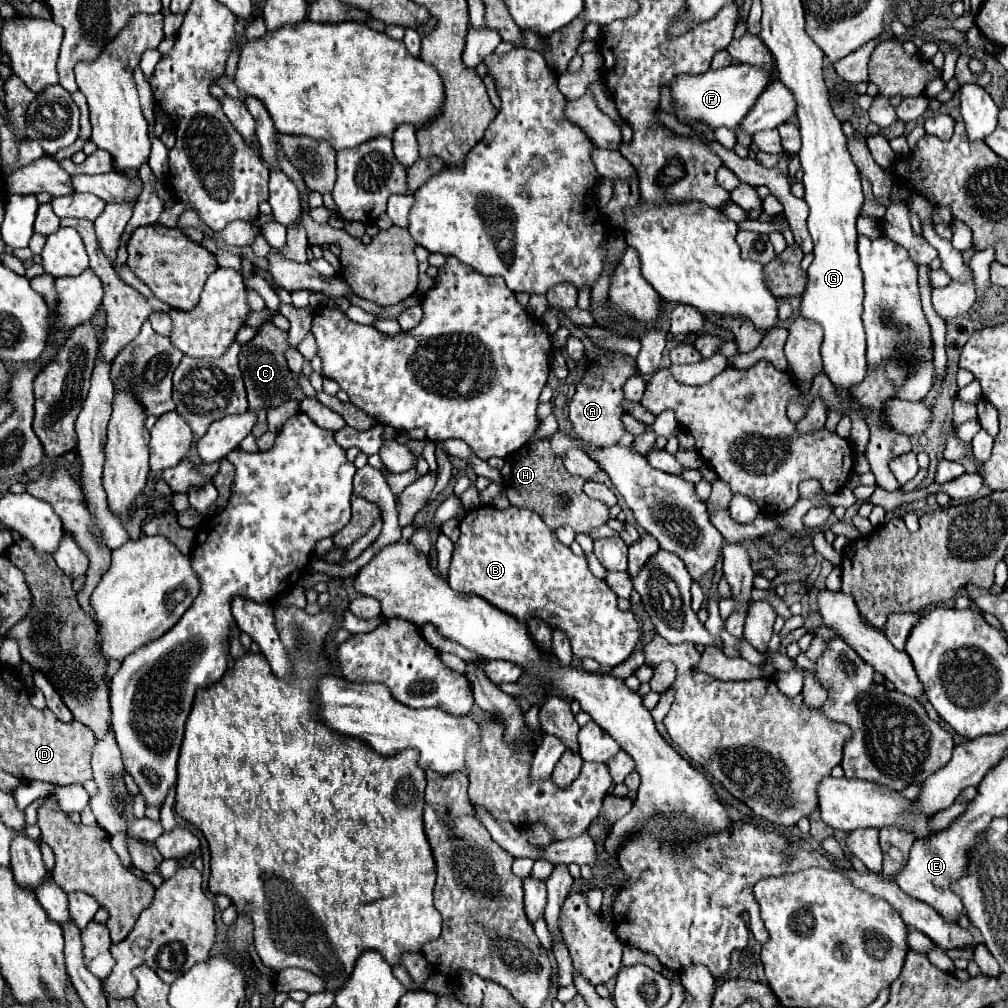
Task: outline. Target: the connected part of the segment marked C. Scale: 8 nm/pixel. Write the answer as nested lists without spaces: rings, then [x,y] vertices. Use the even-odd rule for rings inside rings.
[[[265,322],[259,328],[257,336],[249,344],[241,346],[239,366],[241,366],[245,388],[247,388],[249,410],[255,410],[255,414],[257,414],[257,422],[253,426],[253,436],[261,436],[261,434],[267,432],[267,410],[277,408],[283,402],[291,400],[295,396],[295,392],[299,390],[297,376],[291,374],[291,370],[287,366],[287,360],[285,360],[287,350],[289,350],[287,332],[275,328],[271,322]]]

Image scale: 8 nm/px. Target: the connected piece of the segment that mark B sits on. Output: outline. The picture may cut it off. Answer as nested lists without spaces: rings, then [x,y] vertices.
[[[479,506],[463,516],[459,530],[461,536],[455,544],[447,576],[447,582],[453,590],[477,594],[501,612],[515,616],[515,620],[519,622],[539,618],[551,628],[563,630],[571,642],[573,654],[579,660],[593,658],[605,670],[611,670],[613,666],[621,664],[631,656],[641,638],[641,624],[637,622],[635,614],[621,612],[617,608],[617,594],[609,588],[609,584],[595,578],[587,566],[585,556],[575,556],[569,546],[561,544],[555,532],[547,528],[539,514],[515,506],[509,506],[505,510],[497,510],[493,506]]]

